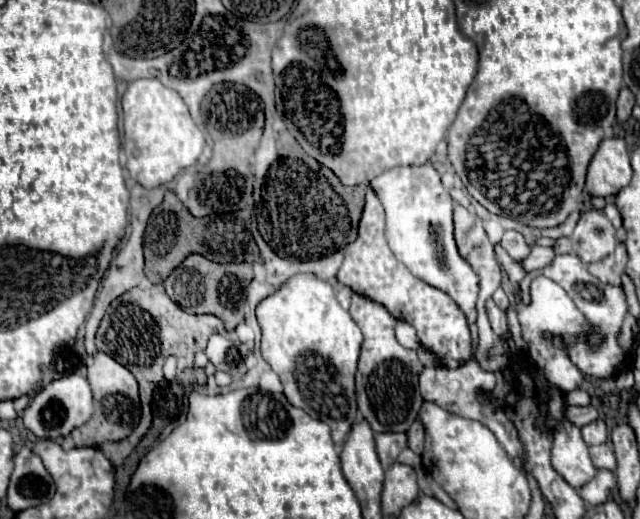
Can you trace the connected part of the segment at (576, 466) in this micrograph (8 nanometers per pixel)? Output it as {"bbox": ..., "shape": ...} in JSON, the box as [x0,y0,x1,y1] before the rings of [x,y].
{"bbox":[551,421,597,489],"shape":[[[561,421],[553,429],[551,465],[575,489],[589,483],[597,473],[589,457],[589,447],[581,437],[581,429],[569,421]]]}

